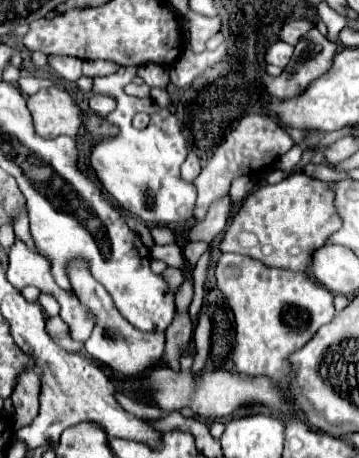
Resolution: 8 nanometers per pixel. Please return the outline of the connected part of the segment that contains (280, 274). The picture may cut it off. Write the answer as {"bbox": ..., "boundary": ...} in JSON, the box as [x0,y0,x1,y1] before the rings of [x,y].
{"bbox":[215,254,335,382],"boundary":[[[221,254],[215,278],[235,316],[233,362],[241,374],[263,374],[281,382],[287,372],[287,356],[305,346],[335,314],[333,292],[305,272],[293,274],[289,270],[267,268],[249,256]]]}

